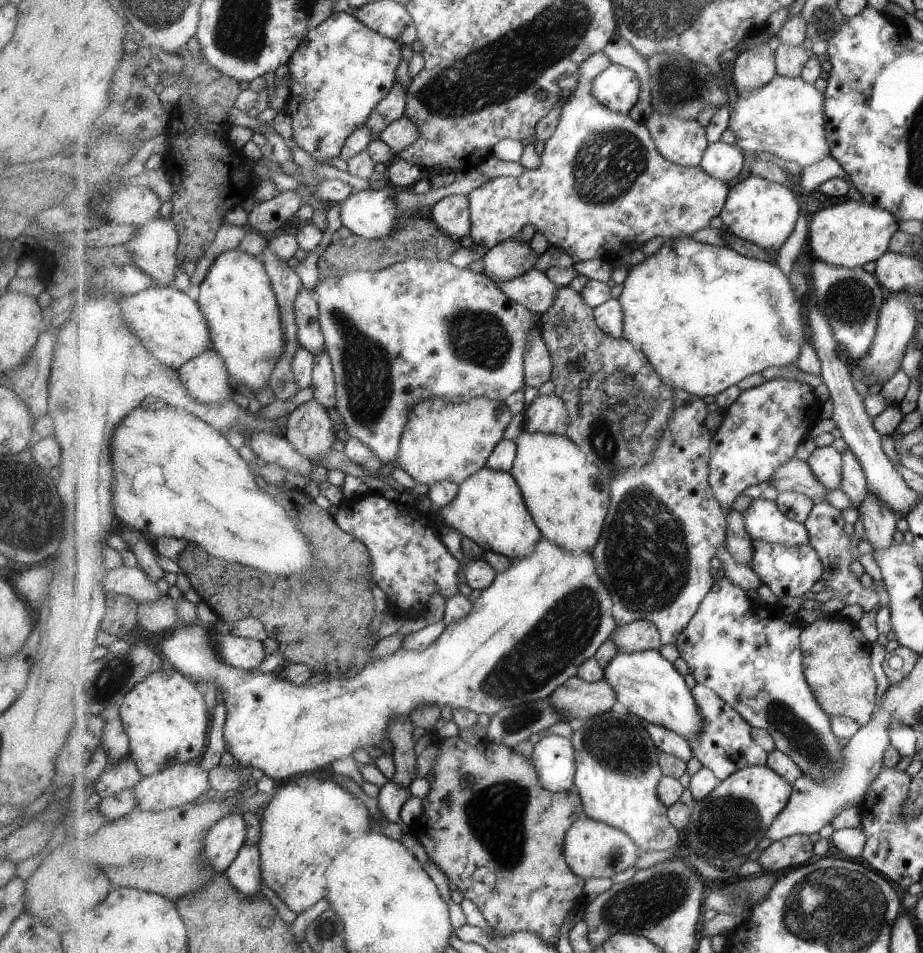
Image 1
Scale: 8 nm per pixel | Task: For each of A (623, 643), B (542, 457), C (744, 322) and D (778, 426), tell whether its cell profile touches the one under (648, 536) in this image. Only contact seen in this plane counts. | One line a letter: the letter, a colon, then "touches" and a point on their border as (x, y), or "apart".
A: touches (648, 621)
B: touches (605, 520)
C: touches (689, 392)
D: touches (710, 475)

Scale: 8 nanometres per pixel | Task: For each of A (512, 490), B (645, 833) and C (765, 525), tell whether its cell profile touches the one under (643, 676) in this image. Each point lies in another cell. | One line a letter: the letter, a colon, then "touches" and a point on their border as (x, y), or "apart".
A: apart
B: touches (635, 715)
C: apart

